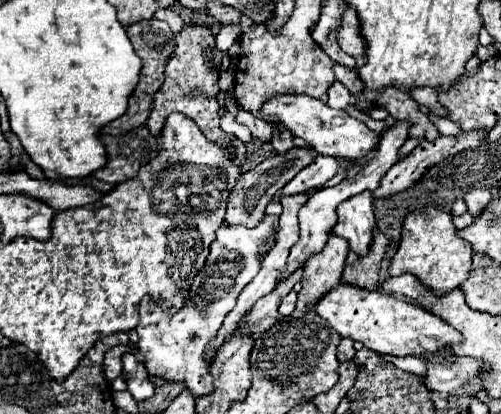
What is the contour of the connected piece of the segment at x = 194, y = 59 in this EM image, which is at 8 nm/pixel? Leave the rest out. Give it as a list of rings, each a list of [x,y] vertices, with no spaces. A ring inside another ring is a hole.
[[[185,26],[177,36],[175,36],[175,52],[173,58],[167,62],[165,68],[165,82],[161,86],[161,90],[153,96],[153,110],[151,116],[147,120],[147,128],[153,136],[161,136],[165,118],[171,112],[183,112],[185,116],[189,116],[191,120],[195,120],[195,124],[201,128],[201,132],[215,144],[223,146],[225,150],[229,150],[229,154],[235,152],[235,146],[231,144],[235,140],[233,134],[227,134],[219,128],[219,68],[221,68],[221,52],[215,50],[215,38],[211,34],[209,28],[205,26]],[[193,90],[199,92],[199,96],[193,96]]]

